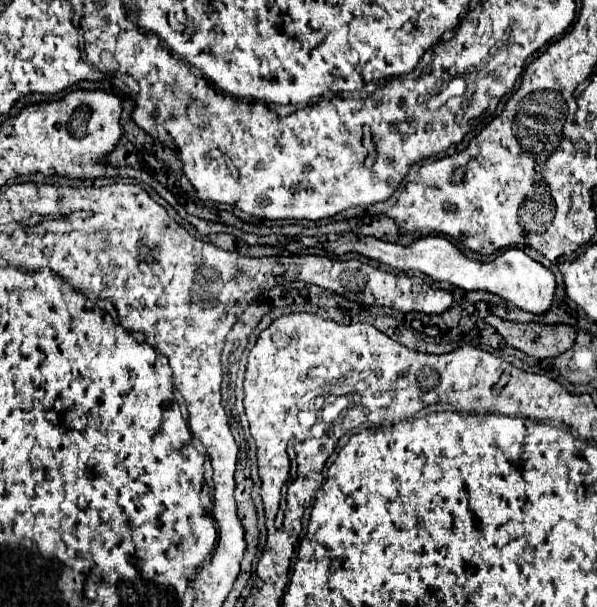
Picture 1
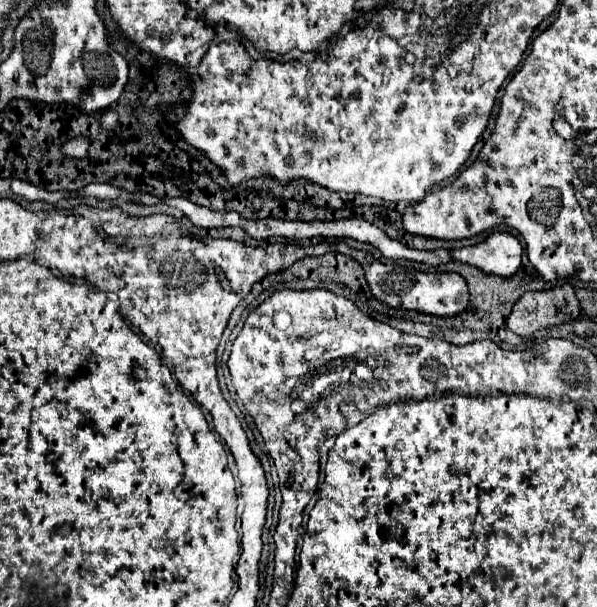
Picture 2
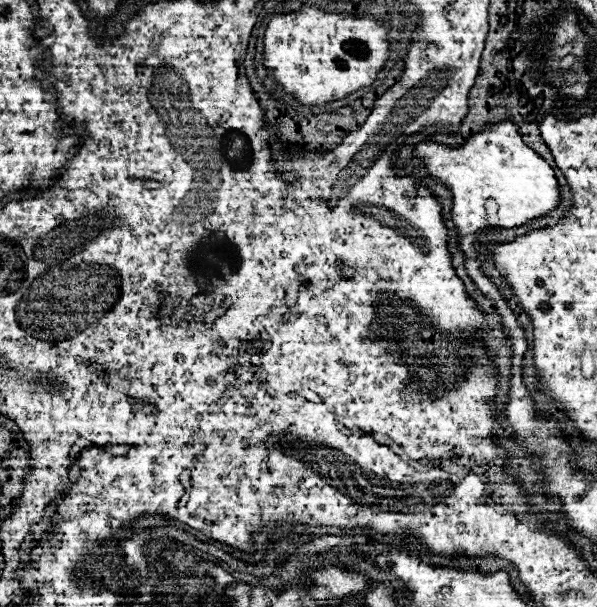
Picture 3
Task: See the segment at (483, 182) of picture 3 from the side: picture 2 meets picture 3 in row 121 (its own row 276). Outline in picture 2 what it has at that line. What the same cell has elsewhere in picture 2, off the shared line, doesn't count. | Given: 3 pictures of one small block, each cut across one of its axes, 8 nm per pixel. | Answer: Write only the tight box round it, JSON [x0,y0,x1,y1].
[450,232,522,278]

